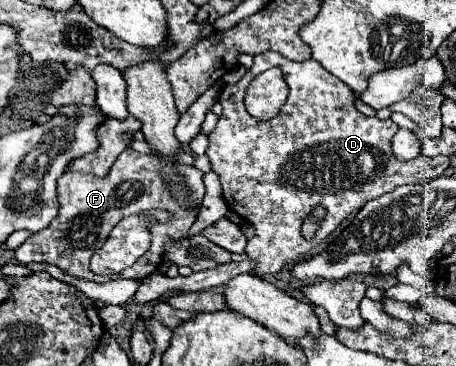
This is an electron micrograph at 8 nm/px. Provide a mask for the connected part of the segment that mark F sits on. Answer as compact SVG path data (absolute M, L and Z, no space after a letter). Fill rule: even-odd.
M124 149L118 155L114 167L110 169L110 175L104 179L92 177L86 173L70 173L70 171L64 173L58 179L58 201L62 201L62 207L56 219L46 229L34 233L28 241L24 241L16 249L16 259L20 265L28 265L32 261L44 261L60 269L66 269L66 273L74 277L90 279L96 283L104 283L104 281L112 281L120 277L126 277L126 279L148 277L162 263L164 241L188 235L192 223L196 221L192 213L180 213L180 209L176 209L176 205L168 201L168 193L164 193L164 181L160 181L160 173L156 173L156 161L152 161L152 155L140 155L132 149ZM150 209L164 209L172 213L172 221L166 223L166 229L158 225L156 239L152 239L152 247L148 249L148 253L144 253L134 263L134 267L128 269L128 275L108 275L108 277L94 275L90 271L90 257L106 241L112 227L124 217L150 211Z

